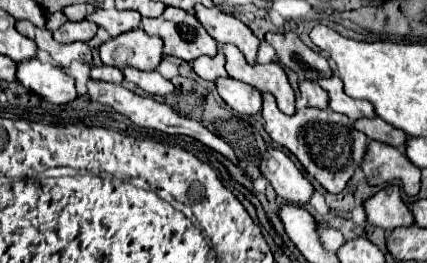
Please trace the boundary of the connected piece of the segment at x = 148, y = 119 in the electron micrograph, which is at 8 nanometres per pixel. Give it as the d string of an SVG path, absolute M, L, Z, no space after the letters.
M93 78L87 82L87 96L89 96L93 102L101 102L101 104L111 106L111 108L117 110L121 116L125 116L129 122L133 122L135 126L161 130L161 132L165 132L165 134L185 134L185 136L191 136L191 138L203 142L205 146L209 146L209 148L213 148L213 150L221 152L221 154L227 156L229 160L237 162L235 152L231 150L231 146L229 146L225 140L221 140L219 136L215 136L213 132L209 132L201 122L195 122L195 120L191 120L191 118L179 116L171 106L167 106L167 104L163 104L163 102L157 102L157 100L153 100L153 98L145 98L145 96L139 96L139 94L135 94L135 92L131 92L131 90L127 90L127 88L123 88L121 84L111 84L111 82L93 80Z

